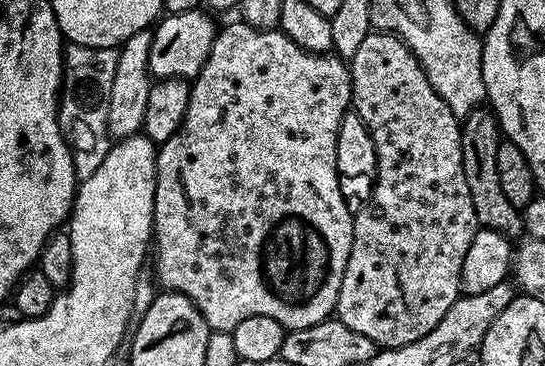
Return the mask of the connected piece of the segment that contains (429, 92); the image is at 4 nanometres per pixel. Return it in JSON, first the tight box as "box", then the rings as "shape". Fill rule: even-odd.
{"box":[337,32,479,350],"shape":[[[368,32],[364,40],[360,40],[360,48],[348,60],[350,67],[350,100],[353,113],[358,113],[357,121],[368,128],[372,136],[372,144],[376,148],[378,176],[374,179],[374,191],[370,200],[361,210],[354,214],[354,235],[352,236],[352,252],[348,256],[348,268],[344,268],[344,284],[340,284],[338,297],[337,321],[342,322],[352,332],[360,332],[360,336],[368,336],[375,347],[395,350],[404,344],[412,344],[420,340],[420,336],[428,336],[444,316],[456,304],[462,294],[462,269],[464,256],[468,253],[468,244],[472,244],[472,236],[476,236],[479,224],[476,220],[476,208],[472,208],[472,192],[468,192],[468,180],[464,180],[464,164],[462,163],[462,128],[460,119],[440,100],[436,88],[428,84],[428,76],[416,56],[404,45],[395,34]]]}

